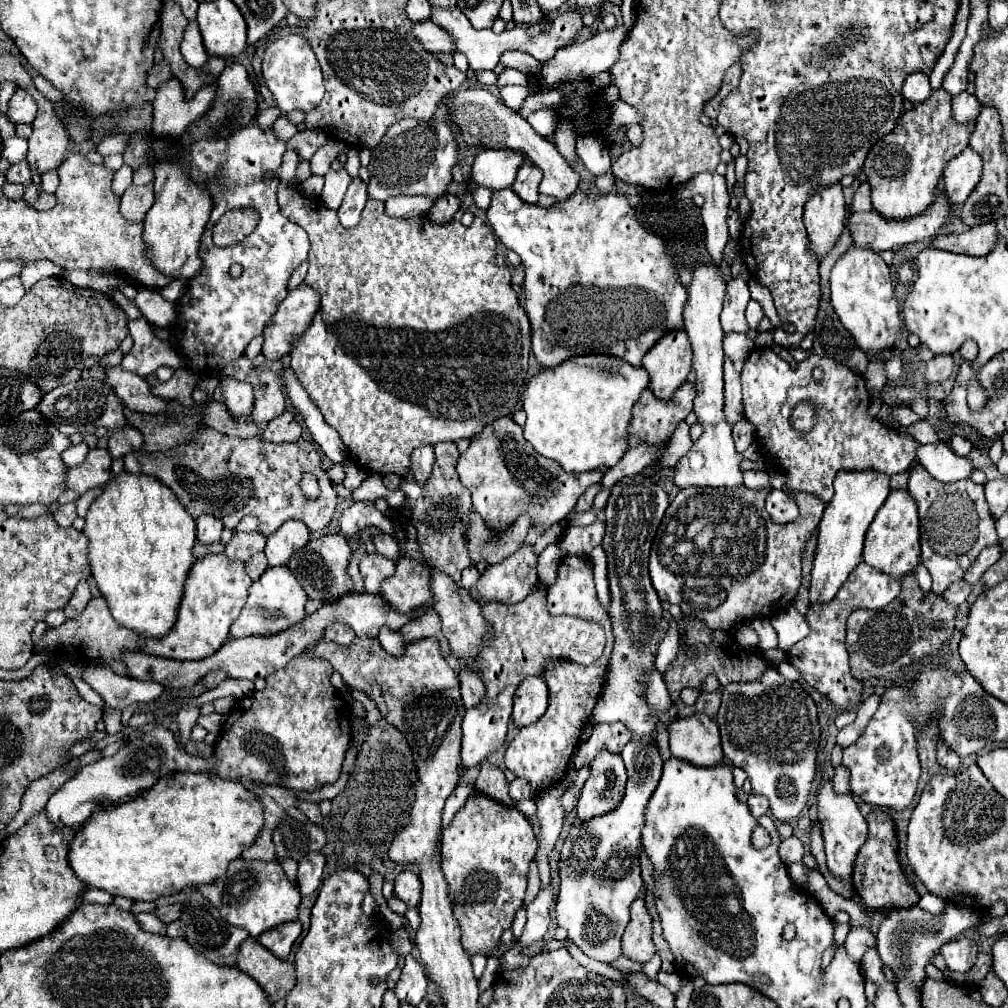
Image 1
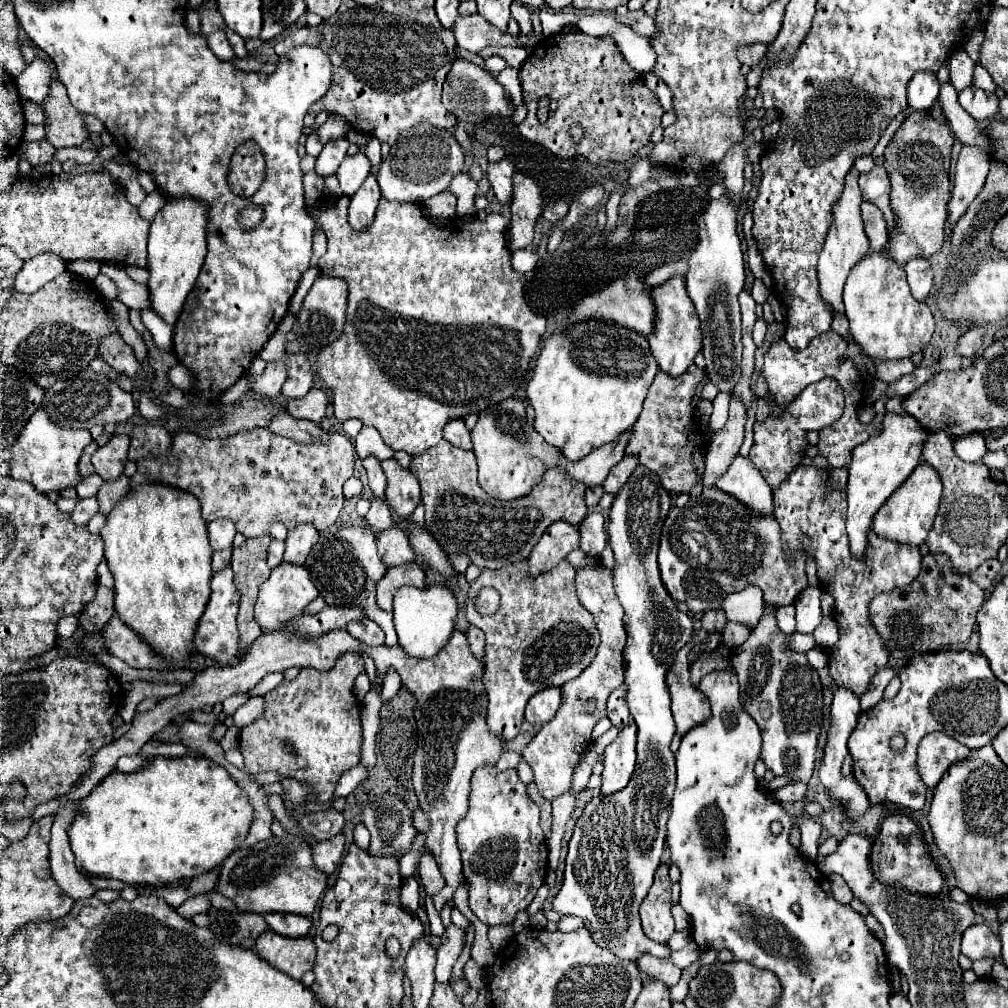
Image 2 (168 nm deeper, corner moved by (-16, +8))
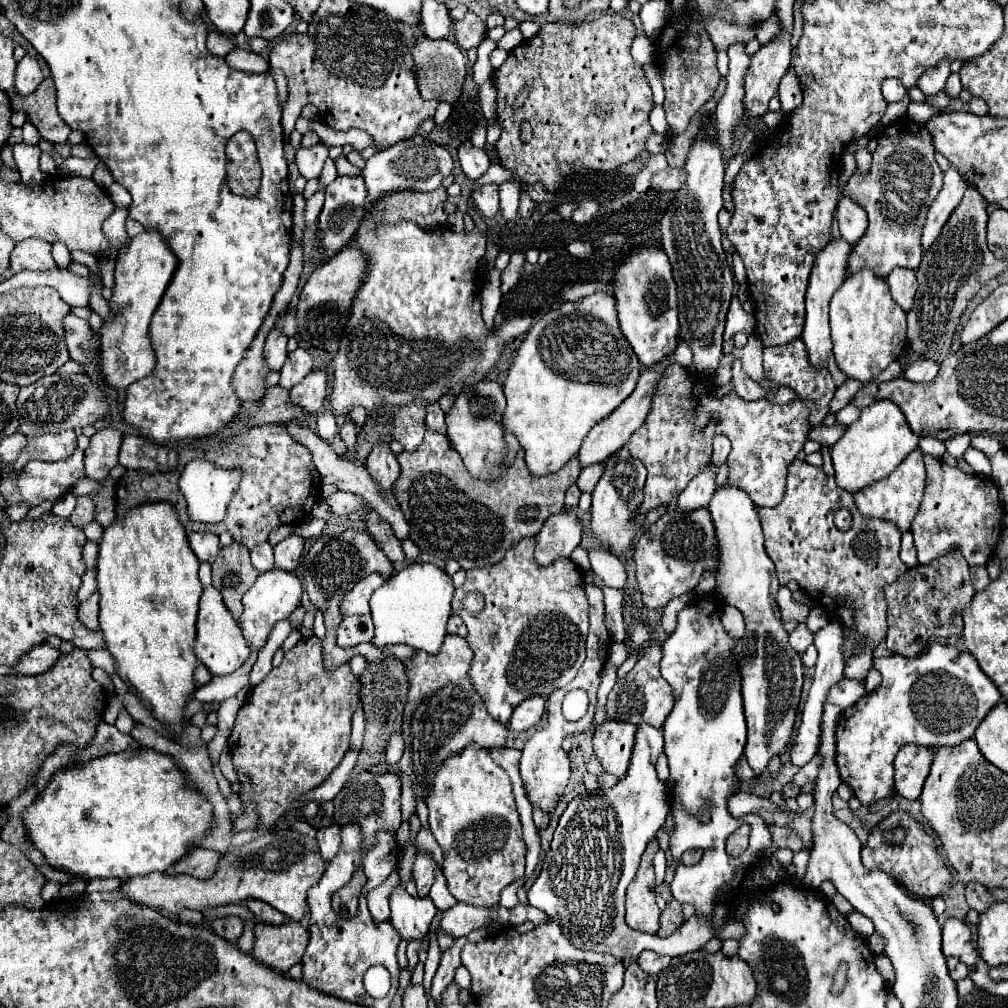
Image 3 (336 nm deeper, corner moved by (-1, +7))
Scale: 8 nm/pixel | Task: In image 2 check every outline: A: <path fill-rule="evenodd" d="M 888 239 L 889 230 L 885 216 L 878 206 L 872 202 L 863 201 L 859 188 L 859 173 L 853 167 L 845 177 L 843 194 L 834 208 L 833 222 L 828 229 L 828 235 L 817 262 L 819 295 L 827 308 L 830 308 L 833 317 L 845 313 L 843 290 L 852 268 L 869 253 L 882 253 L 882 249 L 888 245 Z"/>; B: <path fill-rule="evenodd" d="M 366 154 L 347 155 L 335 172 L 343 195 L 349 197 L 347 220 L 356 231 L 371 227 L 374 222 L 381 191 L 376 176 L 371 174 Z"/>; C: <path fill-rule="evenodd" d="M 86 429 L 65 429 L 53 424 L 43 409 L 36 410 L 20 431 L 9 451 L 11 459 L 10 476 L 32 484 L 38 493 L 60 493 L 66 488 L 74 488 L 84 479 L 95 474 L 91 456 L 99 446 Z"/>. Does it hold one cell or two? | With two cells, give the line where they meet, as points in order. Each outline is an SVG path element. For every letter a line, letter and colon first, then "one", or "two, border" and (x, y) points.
A: two, border (863, 201), (860, 205), (860, 217), (868, 239), (869, 252)
B: two, border (370, 174), (359, 186), (349, 197)
C: two, border (92, 440), (83, 449), (76, 464), (76, 471), (80, 479)

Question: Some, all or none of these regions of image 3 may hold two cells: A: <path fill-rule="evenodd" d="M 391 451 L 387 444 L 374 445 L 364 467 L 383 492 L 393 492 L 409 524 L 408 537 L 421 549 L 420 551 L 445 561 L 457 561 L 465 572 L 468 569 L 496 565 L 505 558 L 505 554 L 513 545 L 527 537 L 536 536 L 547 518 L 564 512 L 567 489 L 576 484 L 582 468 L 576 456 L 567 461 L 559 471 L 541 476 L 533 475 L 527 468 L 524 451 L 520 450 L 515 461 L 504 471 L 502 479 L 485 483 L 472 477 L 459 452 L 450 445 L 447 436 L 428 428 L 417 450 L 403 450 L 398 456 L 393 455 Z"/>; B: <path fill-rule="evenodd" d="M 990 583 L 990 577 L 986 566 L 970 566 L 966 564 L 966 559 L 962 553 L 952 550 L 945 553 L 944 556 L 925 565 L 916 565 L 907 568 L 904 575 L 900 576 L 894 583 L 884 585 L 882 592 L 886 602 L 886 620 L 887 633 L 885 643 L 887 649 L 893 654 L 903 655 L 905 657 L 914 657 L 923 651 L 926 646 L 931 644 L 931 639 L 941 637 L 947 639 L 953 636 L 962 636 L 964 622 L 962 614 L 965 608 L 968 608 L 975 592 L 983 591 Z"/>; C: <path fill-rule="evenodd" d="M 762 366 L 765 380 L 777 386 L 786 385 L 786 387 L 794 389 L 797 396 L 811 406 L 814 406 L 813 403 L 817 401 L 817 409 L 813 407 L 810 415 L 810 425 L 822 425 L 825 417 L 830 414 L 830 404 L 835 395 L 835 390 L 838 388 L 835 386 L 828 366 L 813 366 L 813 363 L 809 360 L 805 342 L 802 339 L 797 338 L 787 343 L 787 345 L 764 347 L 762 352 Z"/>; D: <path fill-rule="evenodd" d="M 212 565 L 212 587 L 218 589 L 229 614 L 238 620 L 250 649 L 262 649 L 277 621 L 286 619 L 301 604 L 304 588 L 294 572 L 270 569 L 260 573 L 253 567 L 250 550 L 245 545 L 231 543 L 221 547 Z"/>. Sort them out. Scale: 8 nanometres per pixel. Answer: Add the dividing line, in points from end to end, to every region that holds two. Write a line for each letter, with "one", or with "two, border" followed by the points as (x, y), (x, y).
A: two, border (397, 456), (396, 460), (399, 465), (400, 474), (394, 482), (392, 491)
B: two, border (970, 566), (969, 578), (976, 591)
C: one
D: two, border (260, 574), (241, 597), (243, 610), (238, 620)

